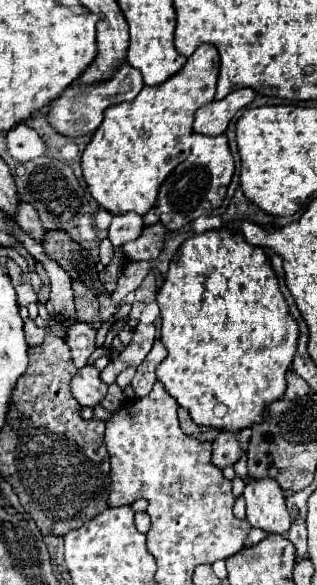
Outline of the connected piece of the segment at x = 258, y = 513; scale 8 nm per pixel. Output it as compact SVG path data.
M259 478L245 484L243 490L247 502L247 520L255 528L263 528L271 534L285 534L289 530L289 512L285 508L285 496L277 480Z

